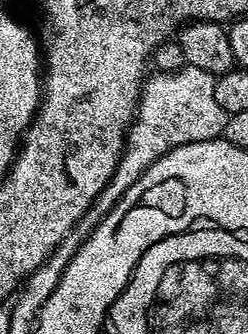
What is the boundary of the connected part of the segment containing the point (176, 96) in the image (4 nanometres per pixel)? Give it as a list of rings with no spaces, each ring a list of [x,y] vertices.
[[[188,64],[175,73],[154,71],[142,83],[141,96],[134,120],[126,135],[126,148],[121,155],[117,170],[111,181],[103,188],[93,206],[79,219],[68,233],[73,242],[82,246],[89,234],[105,218],[106,212],[116,204],[127,190],[155,162],[175,147],[187,143],[222,137],[225,133],[228,114],[215,101],[216,77]]]

